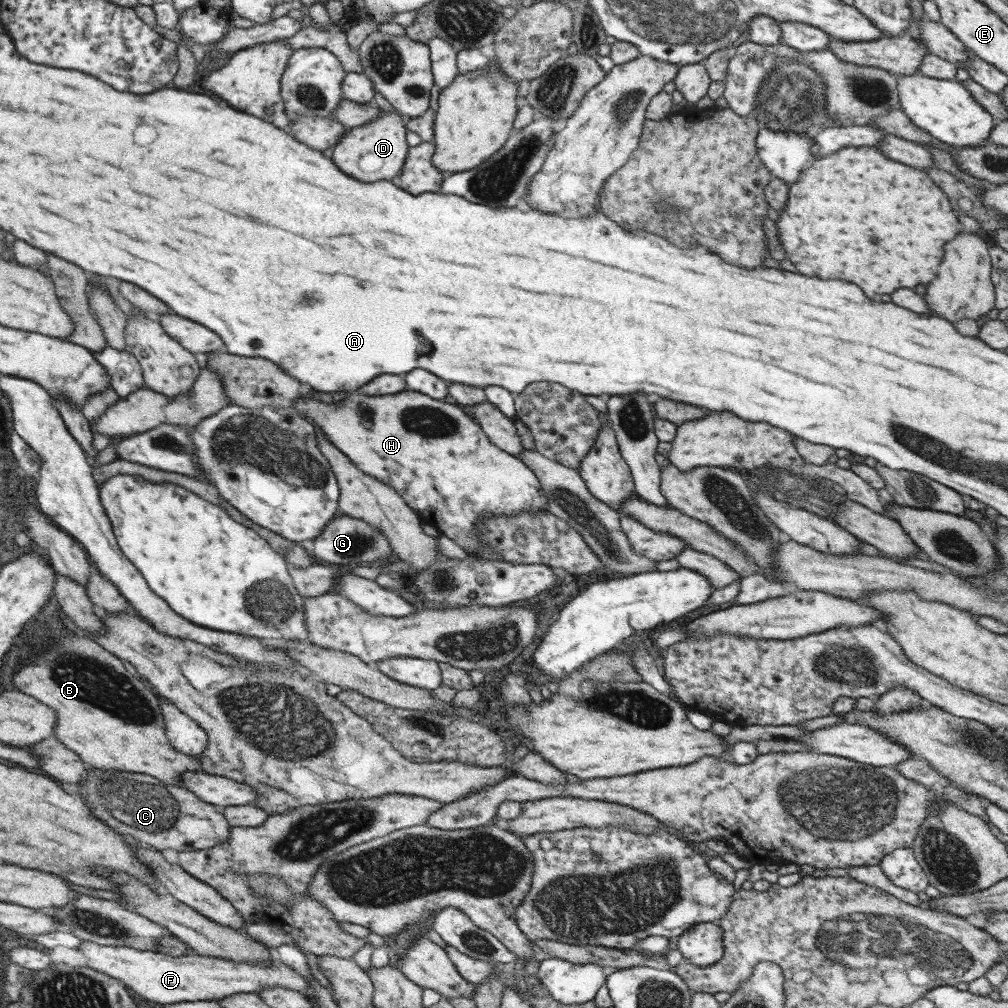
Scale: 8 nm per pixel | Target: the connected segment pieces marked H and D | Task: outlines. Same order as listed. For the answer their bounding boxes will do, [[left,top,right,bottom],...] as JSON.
[[293,391,548,554],[329,111,409,182]]

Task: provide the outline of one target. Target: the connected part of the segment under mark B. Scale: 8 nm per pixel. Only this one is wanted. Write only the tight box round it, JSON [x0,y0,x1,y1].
[13,631,200,784]

